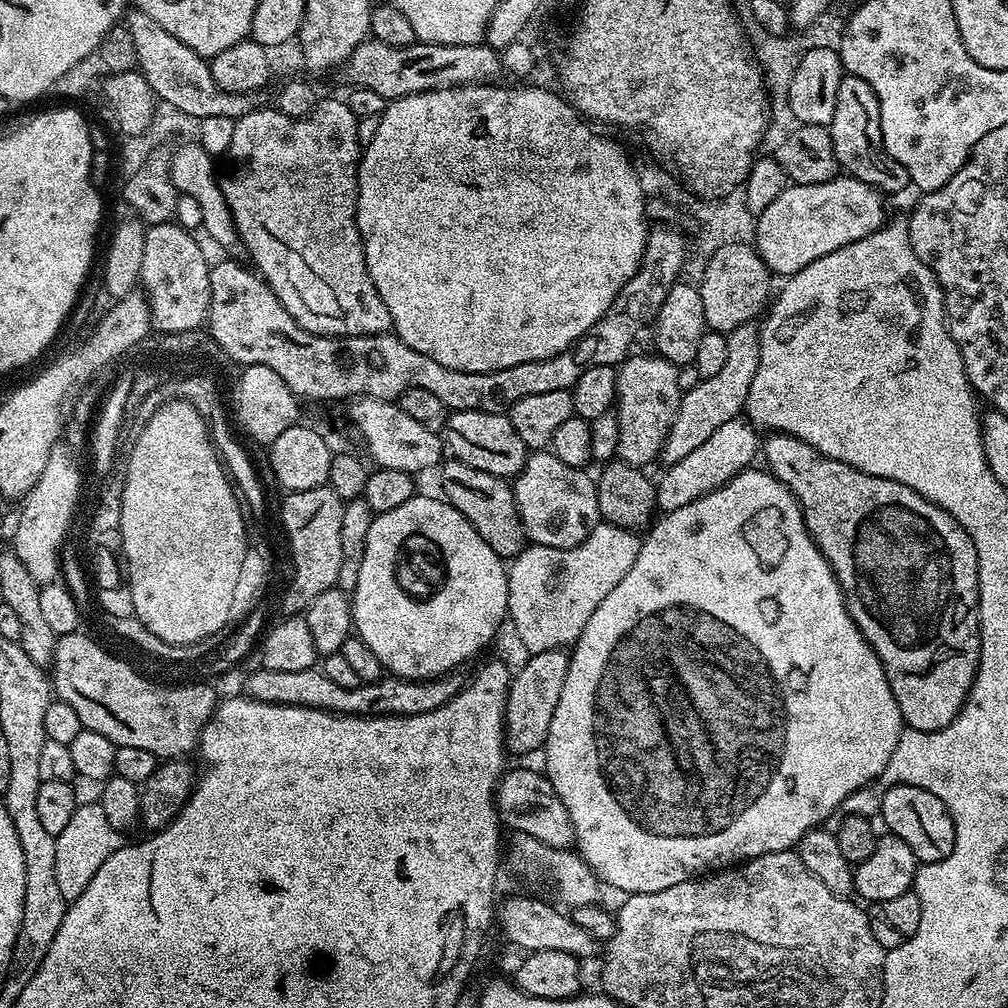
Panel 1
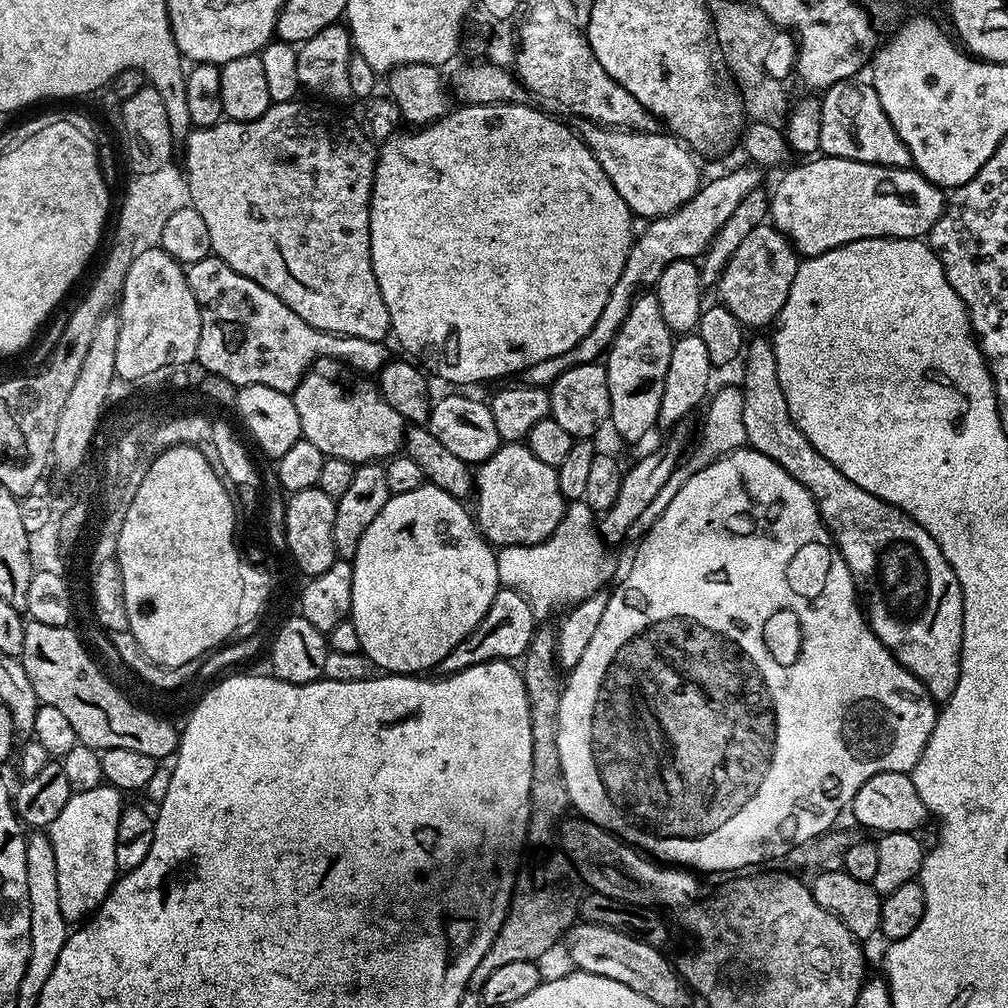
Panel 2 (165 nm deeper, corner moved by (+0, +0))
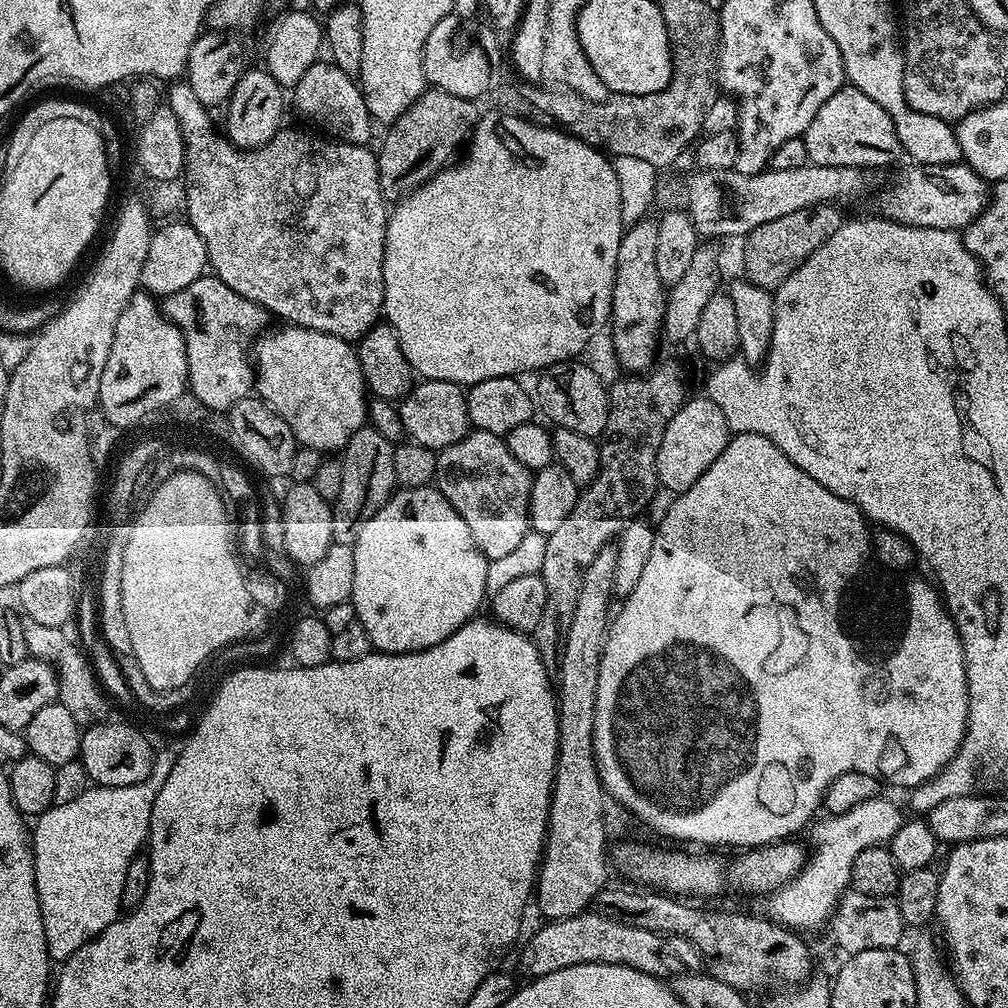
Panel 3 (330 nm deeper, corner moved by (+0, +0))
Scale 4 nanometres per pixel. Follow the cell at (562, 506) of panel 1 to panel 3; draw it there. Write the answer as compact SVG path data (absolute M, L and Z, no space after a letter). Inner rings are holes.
M469 431L454 446L439 449L436 457L435 487L462 514L470 534L488 561L502 558L514 550L530 530L528 499L533 473L514 454L510 454L505 437L489 432Z

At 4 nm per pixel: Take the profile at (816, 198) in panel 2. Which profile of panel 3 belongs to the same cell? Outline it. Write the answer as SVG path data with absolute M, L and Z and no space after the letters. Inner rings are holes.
M961 162L950 166L908 166L880 196L881 217L906 226L934 230L963 230L980 217L990 199L989 181Z

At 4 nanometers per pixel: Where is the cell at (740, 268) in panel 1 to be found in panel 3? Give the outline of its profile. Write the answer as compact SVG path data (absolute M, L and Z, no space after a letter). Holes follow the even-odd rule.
M835 203L810 206L806 210L794 210L794 214L785 214L783 218L774 218L774 222L762 222L748 233L744 244L743 275L750 282L769 290L780 287L786 278L814 250L818 250L846 222L846 216L839 212Z

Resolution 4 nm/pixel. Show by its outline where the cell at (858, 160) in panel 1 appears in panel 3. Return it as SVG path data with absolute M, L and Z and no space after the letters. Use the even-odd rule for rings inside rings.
M851 86L838 89L834 95L826 98L826 102L822 102L818 114L814 114L814 122L810 122L802 139L809 161L818 166L858 166L859 168L879 170L883 164L901 159L902 156L898 134L894 130L894 122L890 118L890 114L886 114L886 110L882 110L882 106L878 106L878 102L874 102L874 98L866 98L866 94L862 94L862 90Z

